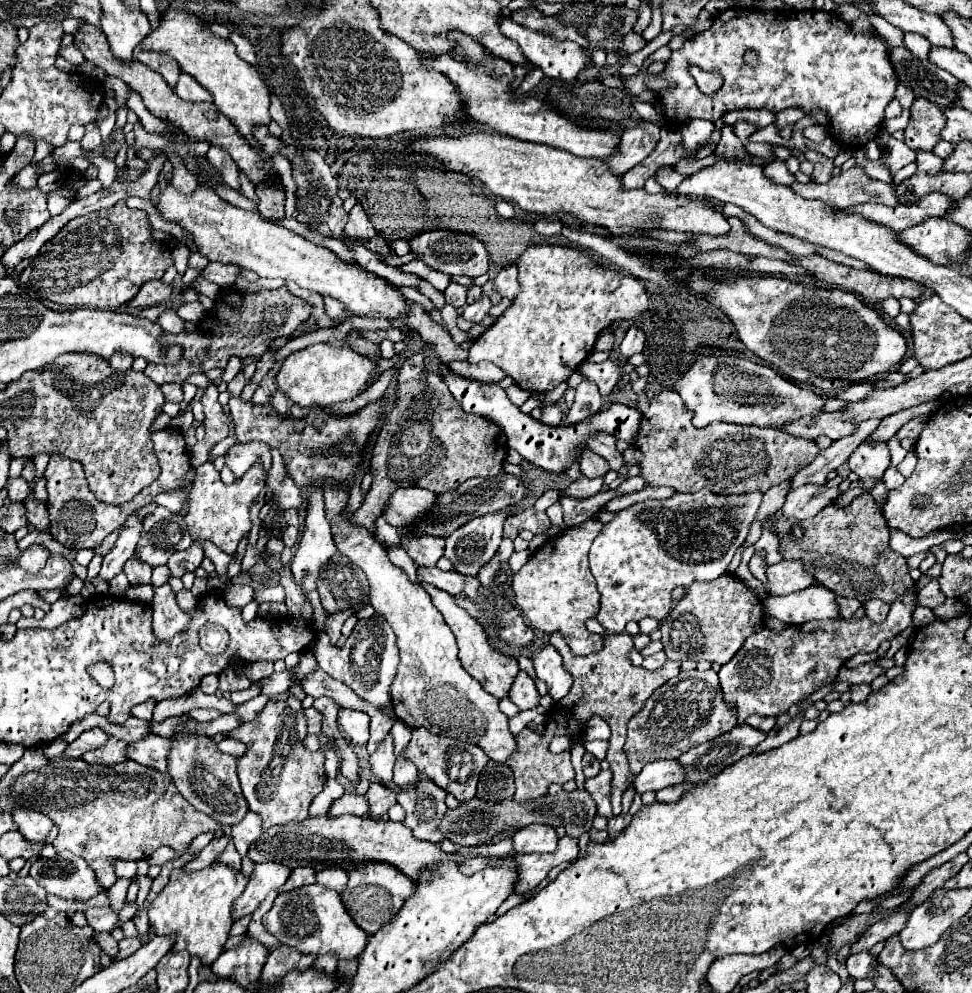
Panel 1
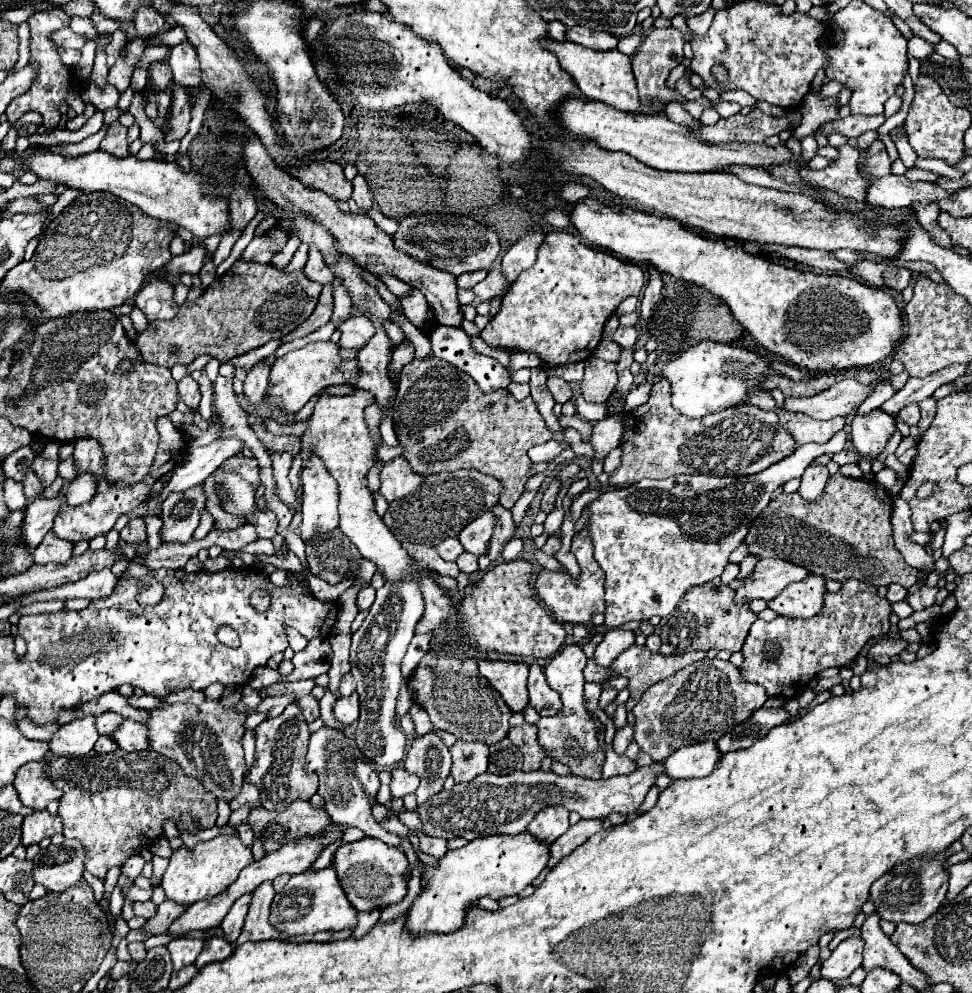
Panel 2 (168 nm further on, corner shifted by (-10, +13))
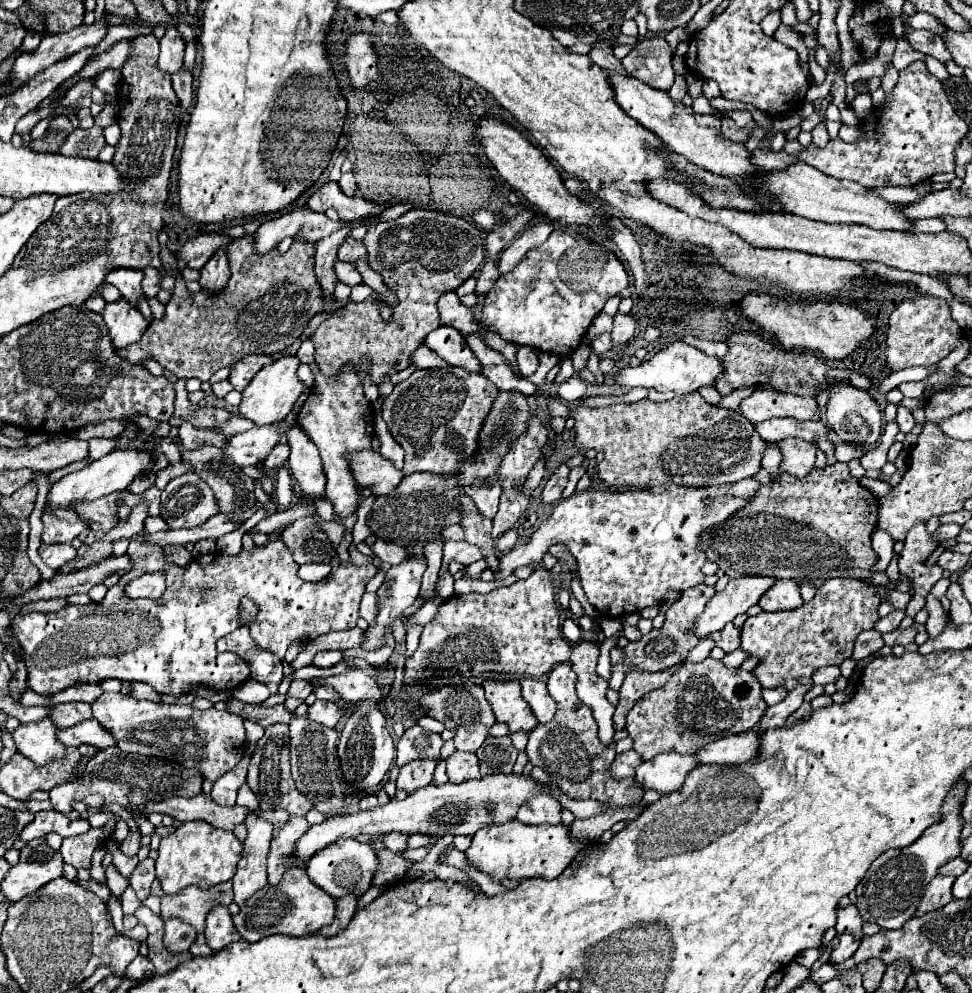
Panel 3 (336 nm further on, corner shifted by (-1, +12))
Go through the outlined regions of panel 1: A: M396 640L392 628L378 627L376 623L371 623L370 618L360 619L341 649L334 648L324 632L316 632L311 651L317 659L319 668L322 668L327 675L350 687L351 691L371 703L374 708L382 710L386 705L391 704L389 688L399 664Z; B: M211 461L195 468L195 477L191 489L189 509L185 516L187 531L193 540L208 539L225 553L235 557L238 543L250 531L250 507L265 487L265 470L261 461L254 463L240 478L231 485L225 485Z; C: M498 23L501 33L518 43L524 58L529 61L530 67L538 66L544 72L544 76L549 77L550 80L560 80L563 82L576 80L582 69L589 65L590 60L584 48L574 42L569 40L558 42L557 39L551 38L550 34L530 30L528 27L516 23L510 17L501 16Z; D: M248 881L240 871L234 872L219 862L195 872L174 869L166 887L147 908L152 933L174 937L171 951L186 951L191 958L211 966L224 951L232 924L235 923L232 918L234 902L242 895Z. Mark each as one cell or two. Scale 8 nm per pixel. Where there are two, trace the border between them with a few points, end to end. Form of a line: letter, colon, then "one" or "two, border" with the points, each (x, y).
A: one
B: one
C: one
D: one

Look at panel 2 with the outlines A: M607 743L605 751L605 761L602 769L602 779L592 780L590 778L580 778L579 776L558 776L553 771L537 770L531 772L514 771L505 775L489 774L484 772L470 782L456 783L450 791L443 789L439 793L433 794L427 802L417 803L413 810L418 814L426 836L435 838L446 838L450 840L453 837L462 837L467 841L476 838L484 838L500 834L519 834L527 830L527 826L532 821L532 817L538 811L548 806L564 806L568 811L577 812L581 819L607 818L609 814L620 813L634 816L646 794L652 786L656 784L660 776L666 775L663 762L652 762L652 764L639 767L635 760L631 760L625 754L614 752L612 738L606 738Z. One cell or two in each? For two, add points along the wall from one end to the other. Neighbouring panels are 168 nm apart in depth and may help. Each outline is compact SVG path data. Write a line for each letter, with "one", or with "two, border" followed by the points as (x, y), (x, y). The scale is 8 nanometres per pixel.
A: two, border (637, 768), (627, 774), (619, 774), (602, 779)

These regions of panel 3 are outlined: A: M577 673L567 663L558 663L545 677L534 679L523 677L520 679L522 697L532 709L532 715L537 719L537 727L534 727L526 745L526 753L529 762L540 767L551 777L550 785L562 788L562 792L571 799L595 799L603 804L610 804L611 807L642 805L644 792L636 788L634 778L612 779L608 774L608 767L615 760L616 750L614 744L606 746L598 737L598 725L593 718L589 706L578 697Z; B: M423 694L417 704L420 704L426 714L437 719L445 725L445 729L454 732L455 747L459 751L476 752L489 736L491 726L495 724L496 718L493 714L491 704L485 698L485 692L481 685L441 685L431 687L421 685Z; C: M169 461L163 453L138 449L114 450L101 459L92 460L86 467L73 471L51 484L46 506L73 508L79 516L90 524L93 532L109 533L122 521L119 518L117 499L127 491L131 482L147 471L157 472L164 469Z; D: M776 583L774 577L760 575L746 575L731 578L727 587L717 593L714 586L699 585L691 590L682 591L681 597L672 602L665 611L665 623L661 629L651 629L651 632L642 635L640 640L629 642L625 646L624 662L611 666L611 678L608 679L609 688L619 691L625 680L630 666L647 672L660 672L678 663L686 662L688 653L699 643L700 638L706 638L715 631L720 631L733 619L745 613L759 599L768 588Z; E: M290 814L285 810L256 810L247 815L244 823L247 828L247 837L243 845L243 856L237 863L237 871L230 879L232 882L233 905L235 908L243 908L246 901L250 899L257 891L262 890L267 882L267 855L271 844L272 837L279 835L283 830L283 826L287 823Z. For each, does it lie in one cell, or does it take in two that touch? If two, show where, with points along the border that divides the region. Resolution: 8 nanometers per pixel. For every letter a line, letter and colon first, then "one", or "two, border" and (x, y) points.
A: two, border (545, 677), (546, 691), (555, 703), (555, 711), (546, 723), (538, 724)
B: one
C: two, border (121, 493), (119, 491), (111, 492), (91, 501), (79, 501), (71, 507)
D: two, border (716, 592), (706, 603), (702, 613), (694, 622), (693, 631), (699, 638)
E: two, border (255, 811), (259, 817), (271, 824), (272, 836)

